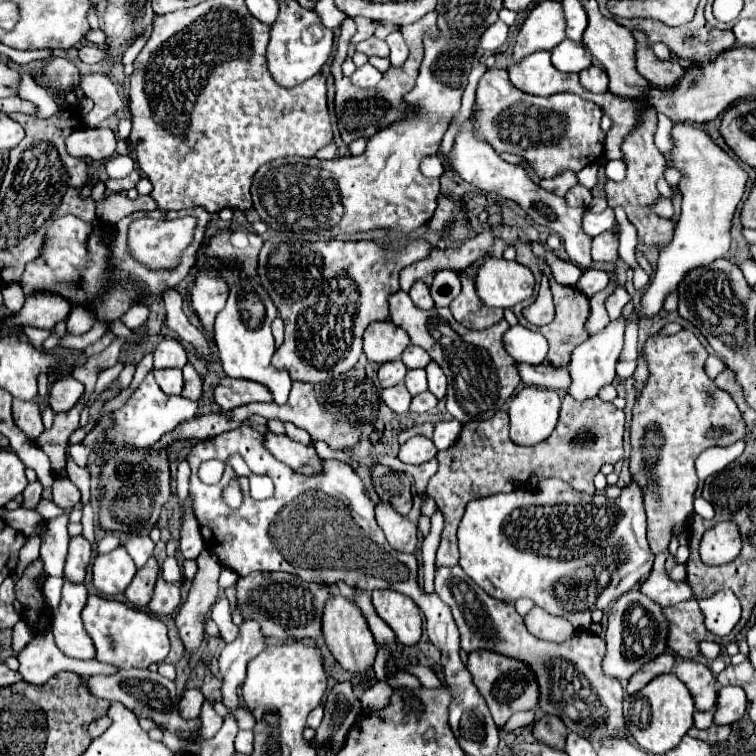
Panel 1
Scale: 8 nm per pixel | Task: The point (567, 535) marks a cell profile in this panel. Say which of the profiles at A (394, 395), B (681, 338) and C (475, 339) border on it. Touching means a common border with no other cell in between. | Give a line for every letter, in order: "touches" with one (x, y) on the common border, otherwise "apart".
A: apart
B: touches (646, 515)
C: apart

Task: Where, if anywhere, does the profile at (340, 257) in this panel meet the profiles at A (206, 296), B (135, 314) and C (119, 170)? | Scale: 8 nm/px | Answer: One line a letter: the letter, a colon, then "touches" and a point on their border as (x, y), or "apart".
A: apart
B: apart
C: apart

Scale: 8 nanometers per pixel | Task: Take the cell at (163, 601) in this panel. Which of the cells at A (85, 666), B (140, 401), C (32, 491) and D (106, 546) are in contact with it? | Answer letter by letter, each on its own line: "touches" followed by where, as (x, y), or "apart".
A: apart
B: apart
C: apart
D: apart

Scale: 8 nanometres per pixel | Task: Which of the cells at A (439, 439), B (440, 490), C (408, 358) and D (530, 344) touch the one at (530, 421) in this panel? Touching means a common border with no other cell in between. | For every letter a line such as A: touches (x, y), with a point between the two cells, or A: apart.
A: apart
B: touches (536, 443)
C: apart
D: apart

